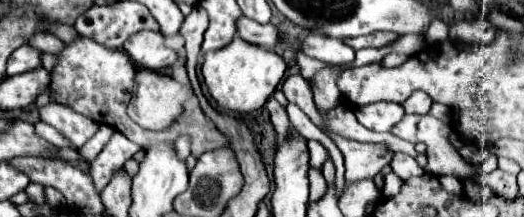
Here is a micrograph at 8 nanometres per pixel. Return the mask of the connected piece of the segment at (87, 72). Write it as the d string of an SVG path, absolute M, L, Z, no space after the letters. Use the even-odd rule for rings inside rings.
M77 36L73 42L65 44L65 48L57 54L57 64L55 64L53 72L51 72L51 76L53 76L51 102L69 106L71 110L95 120L97 124L113 126L115 130L119 130L129 140L139 142L141 148L149 148L153 142L175 142L175 138L179 134L189 134L191 136L191 140L193 140L191 154L195 158L199 158L207 150L227 146L225 136L217 128L205 124L205 116L203 116L201 108L197 108L193 112L193 118L179 116L177 122L173 126L169 126L167 130L163 130L163 132L141 130L125 114L127 102L131 98L131 90L133 90L133 70L135 70L135 66L133 66L133 62L129 60L129 56L123 50L111 50L107 46L101 46L101 44L93 42L91 38ZM195 118L199 122L195 122Z

